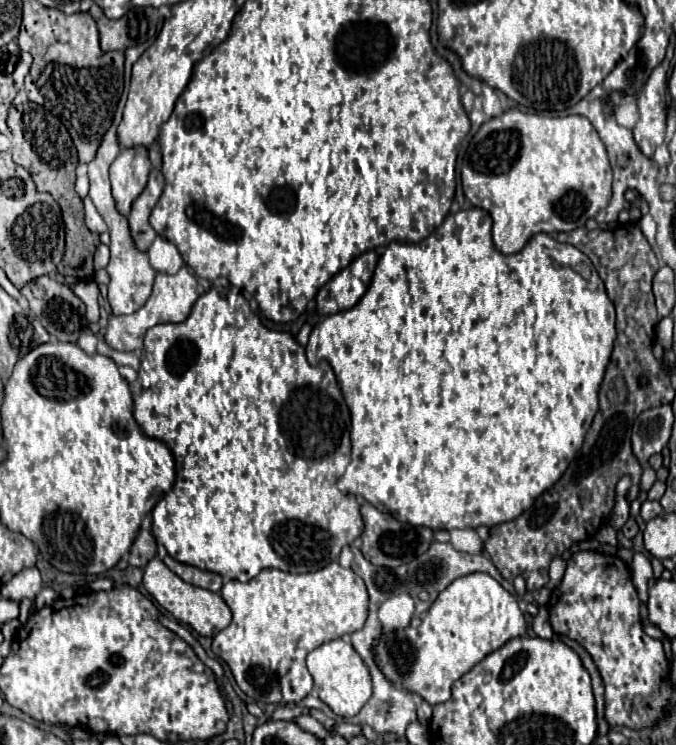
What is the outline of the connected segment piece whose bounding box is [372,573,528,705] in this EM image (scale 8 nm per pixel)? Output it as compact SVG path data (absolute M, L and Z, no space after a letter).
M470 573L450 583L436 597L420 627L410 625L400 631L380 633L372 651L378 669L394 687L416 693L430 705L438 705L450 699L450 687L456 679L506 641L524 637L527 630L528 623L518 601L494 577Z

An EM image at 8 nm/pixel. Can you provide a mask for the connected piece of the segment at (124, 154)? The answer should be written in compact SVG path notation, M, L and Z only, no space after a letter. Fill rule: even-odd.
M122 147L114 163L110 165L112 195L118 209L128 215L134 199L146 187L150 173L150 159L146 147Z

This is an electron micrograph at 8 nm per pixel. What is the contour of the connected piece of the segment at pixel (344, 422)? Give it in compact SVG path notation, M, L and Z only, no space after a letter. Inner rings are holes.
M214 285L198 297L186 321L160 323L148 329L144 337L144 349L146 355L138 369L138 379L132 385L134 417L148 437L158 437L170 447L176 461L174 487L158 501L152 511L152 519L156 519L156 523L152 521L152 533L156 541L166 547L168 555L180 563L188 563L202 571L212 571L236 581L250 581L266 567L288 573L310 573L330 565L332 561L338 561L342 547L350 545L356 537L362 535L364 523L356 497L346 495L336 487L336 481L342 477L344 469L350 463L350 411L340 393L332 367L326 361L320 361L316 367L312 367L306 361L304 347L290 333L266 329L260 323L258 315L250 311L248 303L232 303L230 289L224 289L220 285Z

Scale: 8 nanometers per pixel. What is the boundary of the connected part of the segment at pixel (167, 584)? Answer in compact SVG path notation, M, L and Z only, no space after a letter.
M158 555L144 567L142 583L148 589L148 593L158 601L158 605L162 605L166 611L170 611L178 621L188 623L196 633L200 633L204 637L216 635L218 631L228 627L230 621L232 621L232 613L230 613L228 605L224 603L224 599L218 593L182 581L176 573L172 573L164 565L164 561Z

